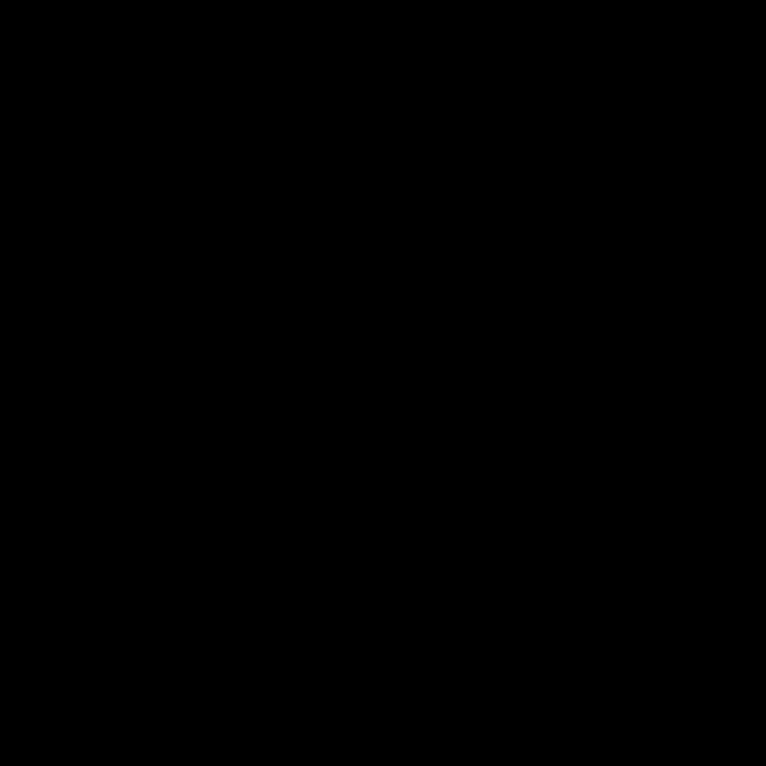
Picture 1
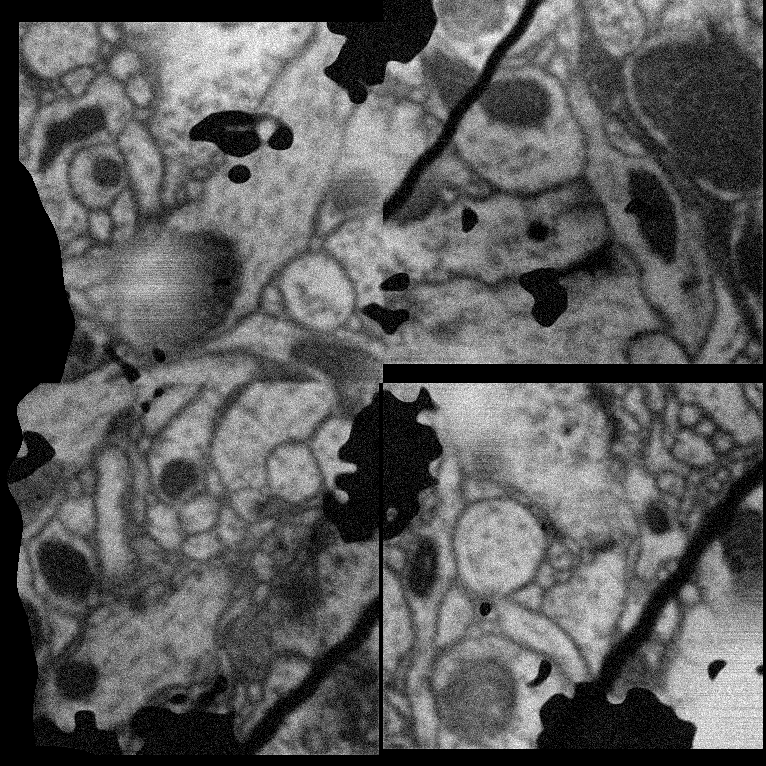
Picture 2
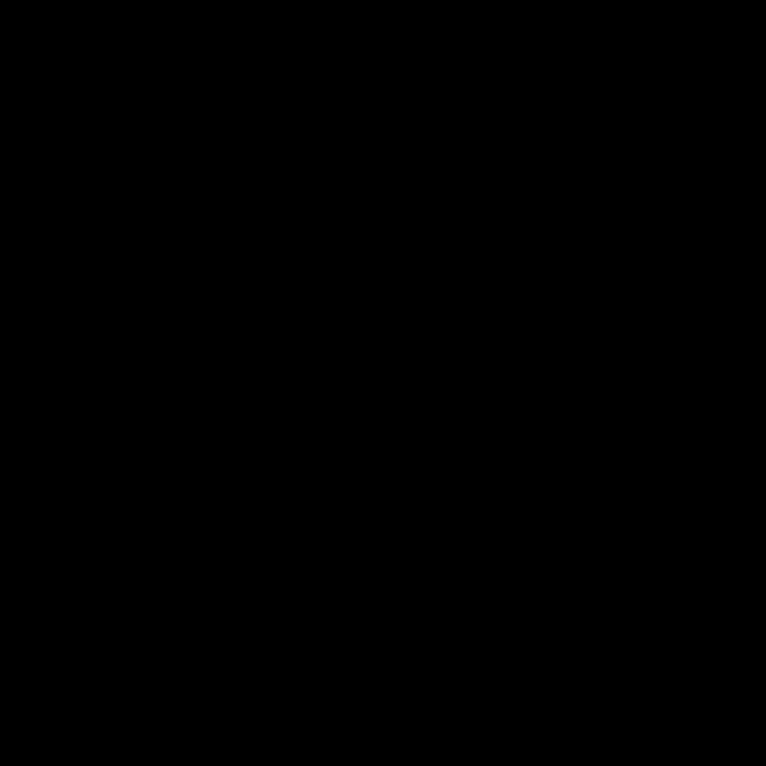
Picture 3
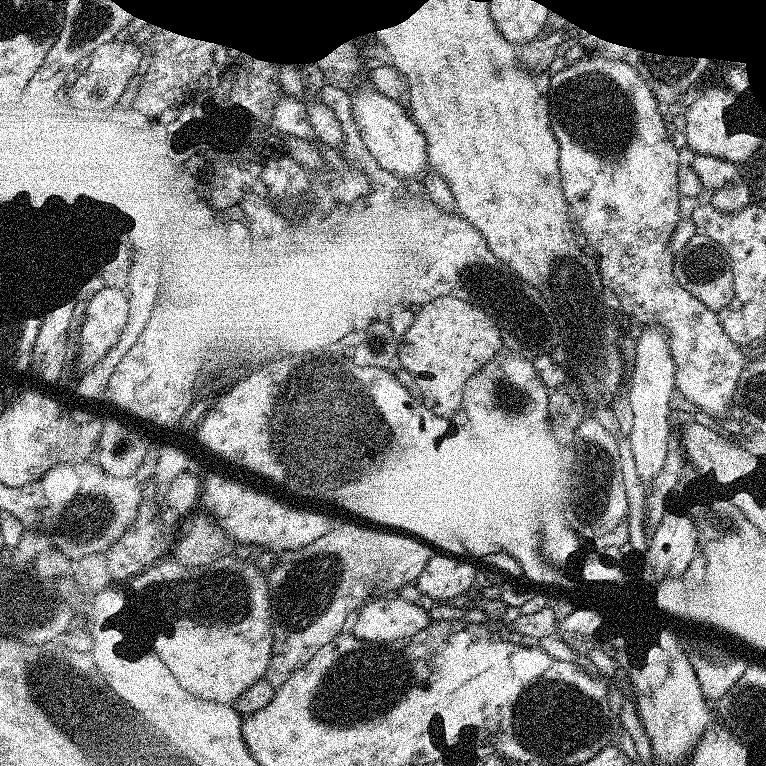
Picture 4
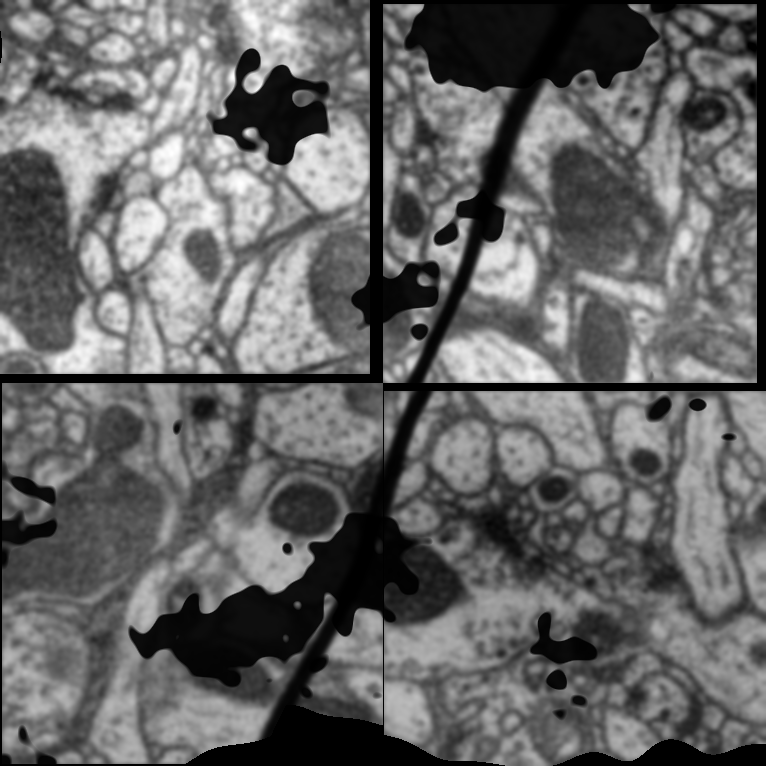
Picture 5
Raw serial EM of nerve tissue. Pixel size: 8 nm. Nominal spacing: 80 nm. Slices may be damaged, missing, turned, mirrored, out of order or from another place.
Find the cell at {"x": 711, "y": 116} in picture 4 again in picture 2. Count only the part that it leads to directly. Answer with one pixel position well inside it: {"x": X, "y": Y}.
{"x": 51, "y": 48}

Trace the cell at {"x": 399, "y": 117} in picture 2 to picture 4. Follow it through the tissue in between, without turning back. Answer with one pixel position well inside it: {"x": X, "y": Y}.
{"x": 390, "y": 619}

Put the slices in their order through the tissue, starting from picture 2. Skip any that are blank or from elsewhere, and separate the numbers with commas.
2, 5, 4

